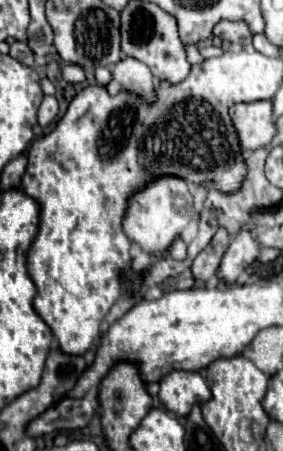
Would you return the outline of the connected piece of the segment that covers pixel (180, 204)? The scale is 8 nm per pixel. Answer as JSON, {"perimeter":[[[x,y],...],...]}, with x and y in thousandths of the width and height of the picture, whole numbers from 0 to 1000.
{"perimeter":[[[551,395],[523,412],[481,421],[452,435],[445,479],[431,488],[445,523],[481,537],[509,559],[587,559],[601,537],[636,523],[650,501],[693,483],[686,443],[650,395]]]}

